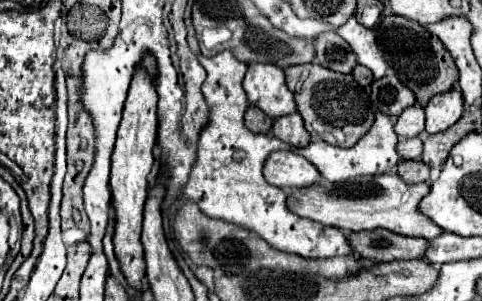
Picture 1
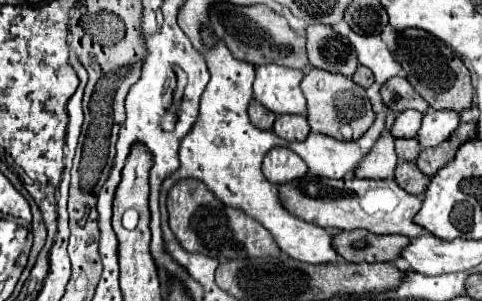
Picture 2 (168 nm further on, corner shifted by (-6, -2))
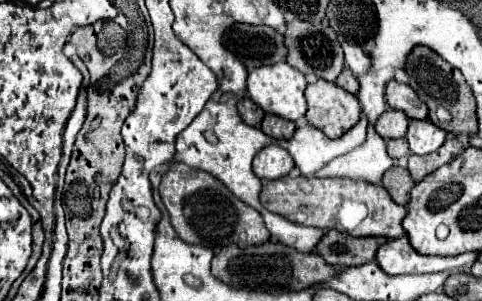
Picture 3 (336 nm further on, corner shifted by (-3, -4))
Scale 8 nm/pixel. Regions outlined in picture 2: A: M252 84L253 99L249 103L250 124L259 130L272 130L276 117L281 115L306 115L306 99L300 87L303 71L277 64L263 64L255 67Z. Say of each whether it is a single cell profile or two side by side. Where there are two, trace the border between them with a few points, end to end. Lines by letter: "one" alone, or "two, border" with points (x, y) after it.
A: two, border (253, 99), (256, 99), (276, 116)

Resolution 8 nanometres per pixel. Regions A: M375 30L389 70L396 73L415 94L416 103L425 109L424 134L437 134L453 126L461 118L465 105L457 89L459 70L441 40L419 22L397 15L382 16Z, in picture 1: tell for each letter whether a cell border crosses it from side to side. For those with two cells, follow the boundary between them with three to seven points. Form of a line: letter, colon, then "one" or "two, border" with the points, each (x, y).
A: two, border (456, 88), (454, 87), (448, 92), (437, 93), (424, 107)

